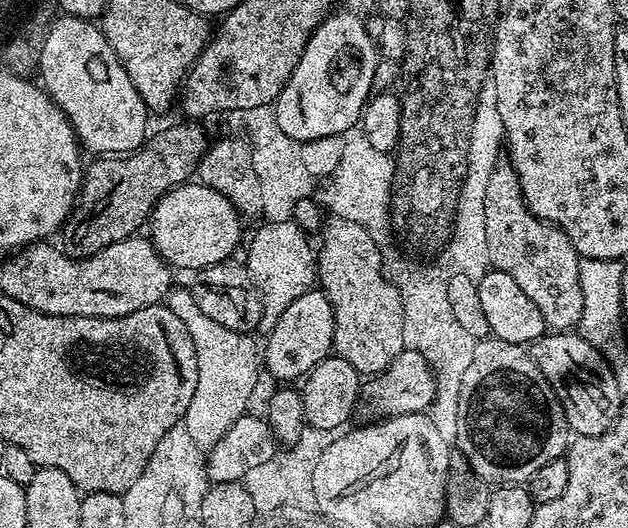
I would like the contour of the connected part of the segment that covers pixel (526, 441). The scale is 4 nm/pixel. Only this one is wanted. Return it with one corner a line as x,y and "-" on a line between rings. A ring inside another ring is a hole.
496,338
478,340
472,347
473,349
468,353
471,358
471,363
467,366
467,370
463,370
461,389
459,390
459,434
457,435
457,443
455,445
456,451
462,452
471,466
471,470
475,470
475,474
479,474
479,478
488,482
490,485
524,485
533,477
535,470
540,470
541,467
547,466
547,462
555,462
566,455
571,443
571,433
569,431
567,418
563,414
563,406
559,406
559,398
555,398
555,390
551,390
547,378
543,378
539,366
535,366
535,362
529,357
528,347
512,344
511,342
503,342

